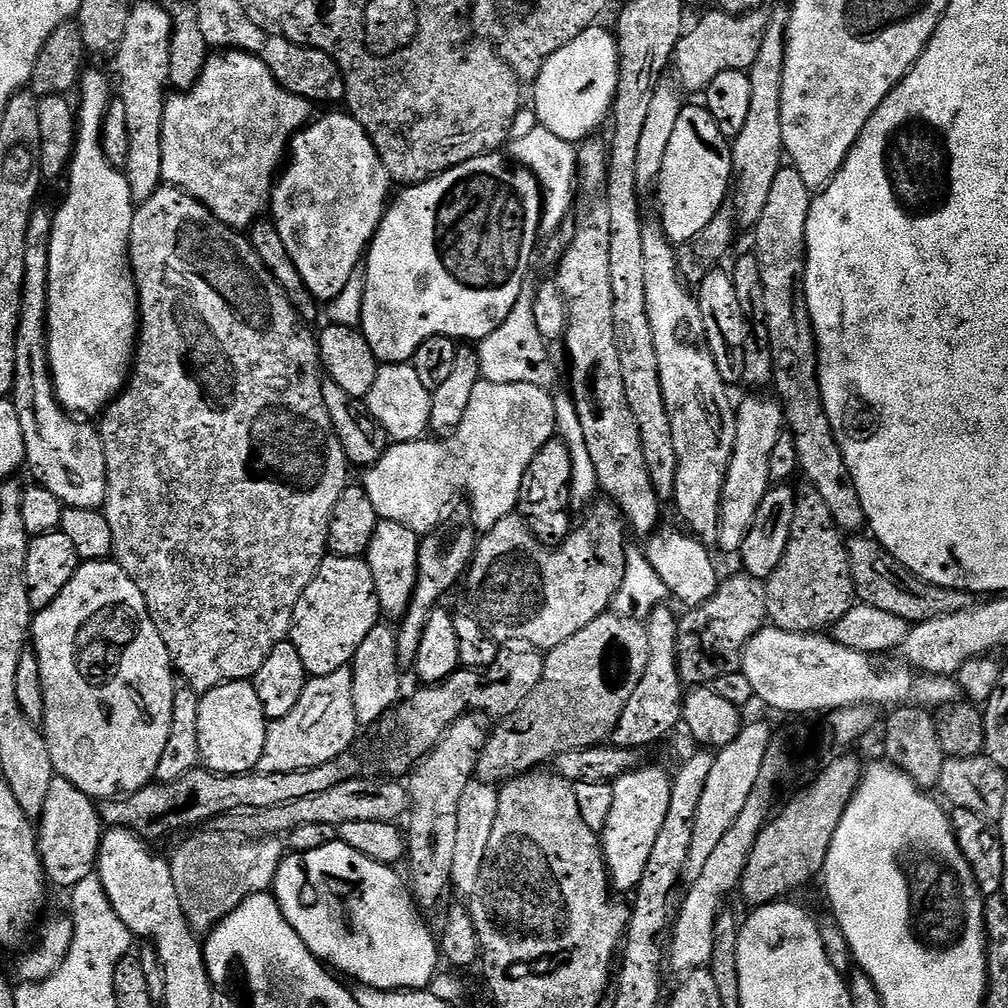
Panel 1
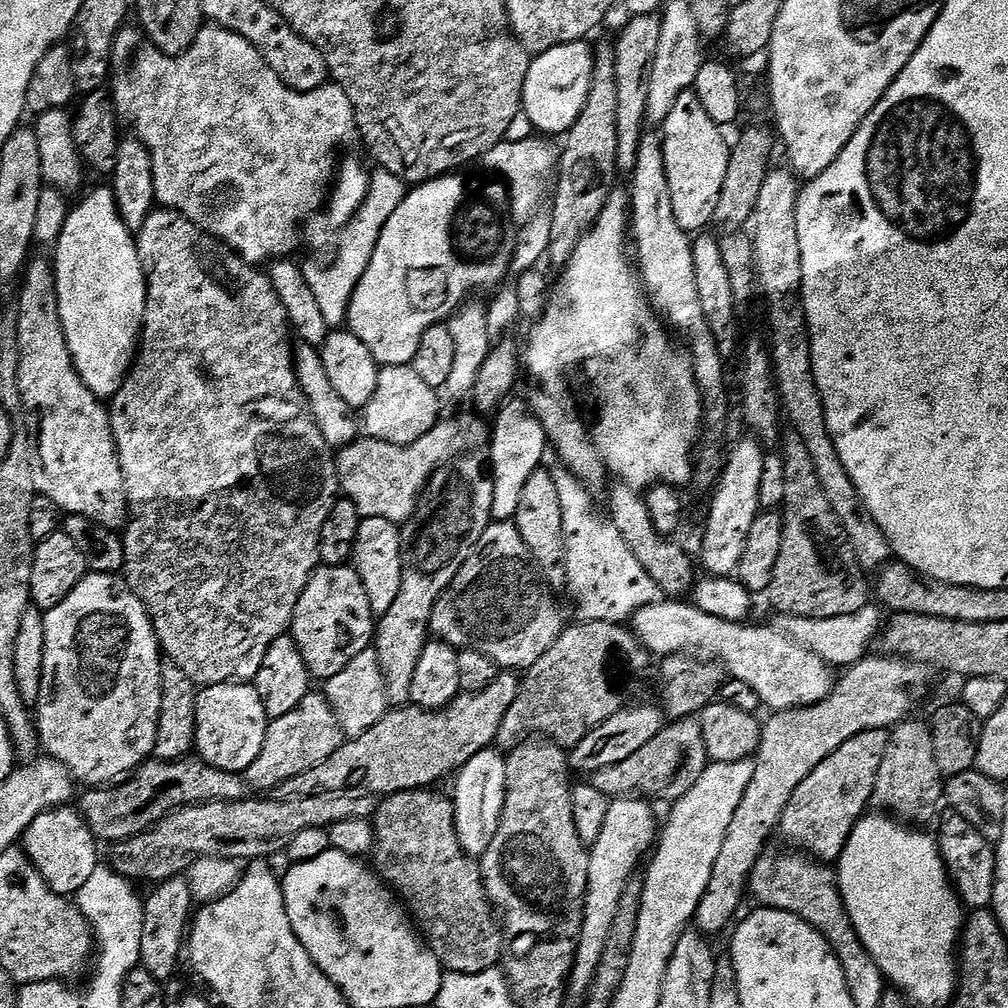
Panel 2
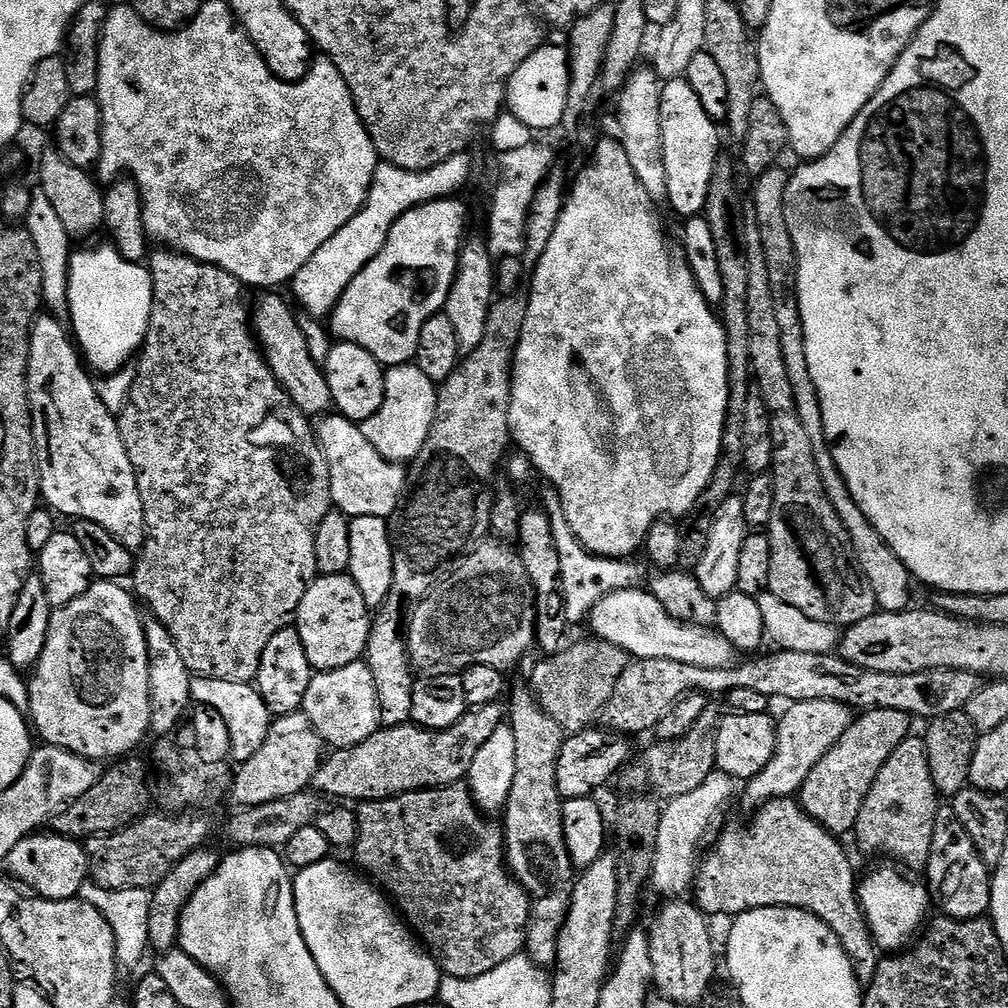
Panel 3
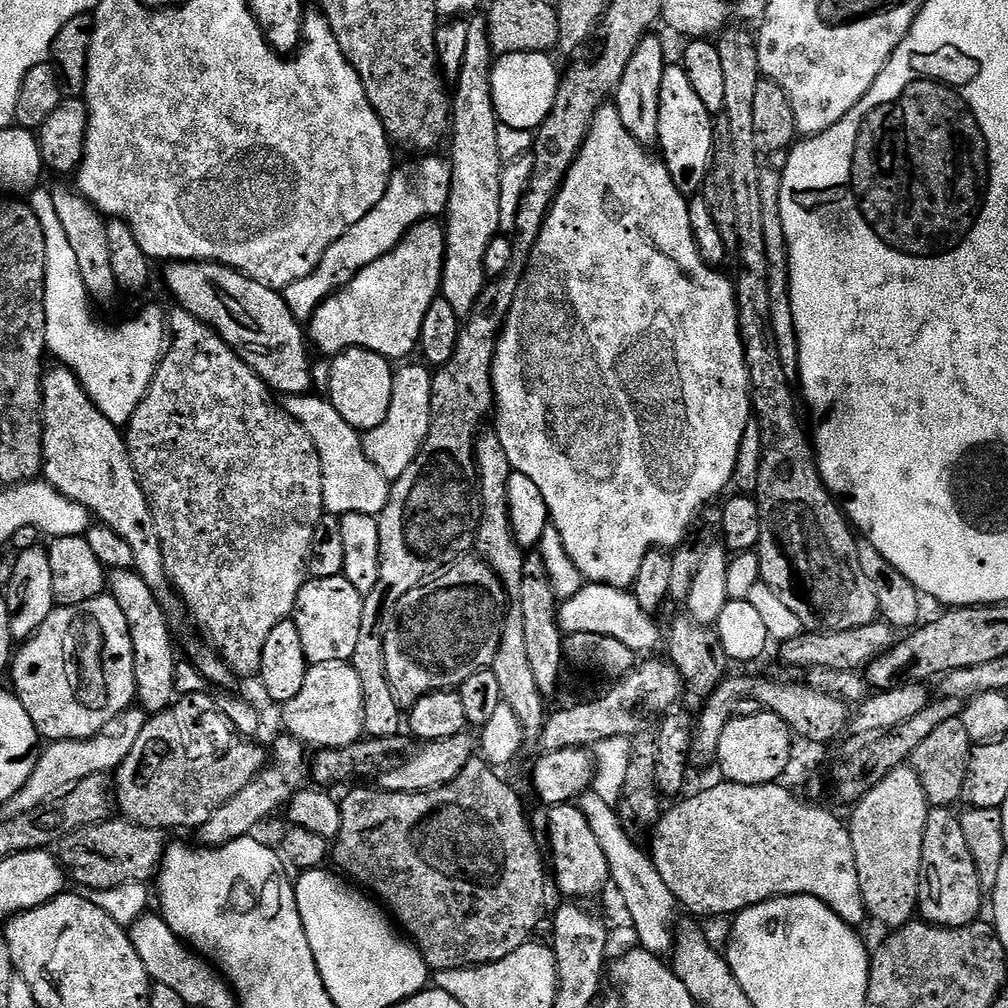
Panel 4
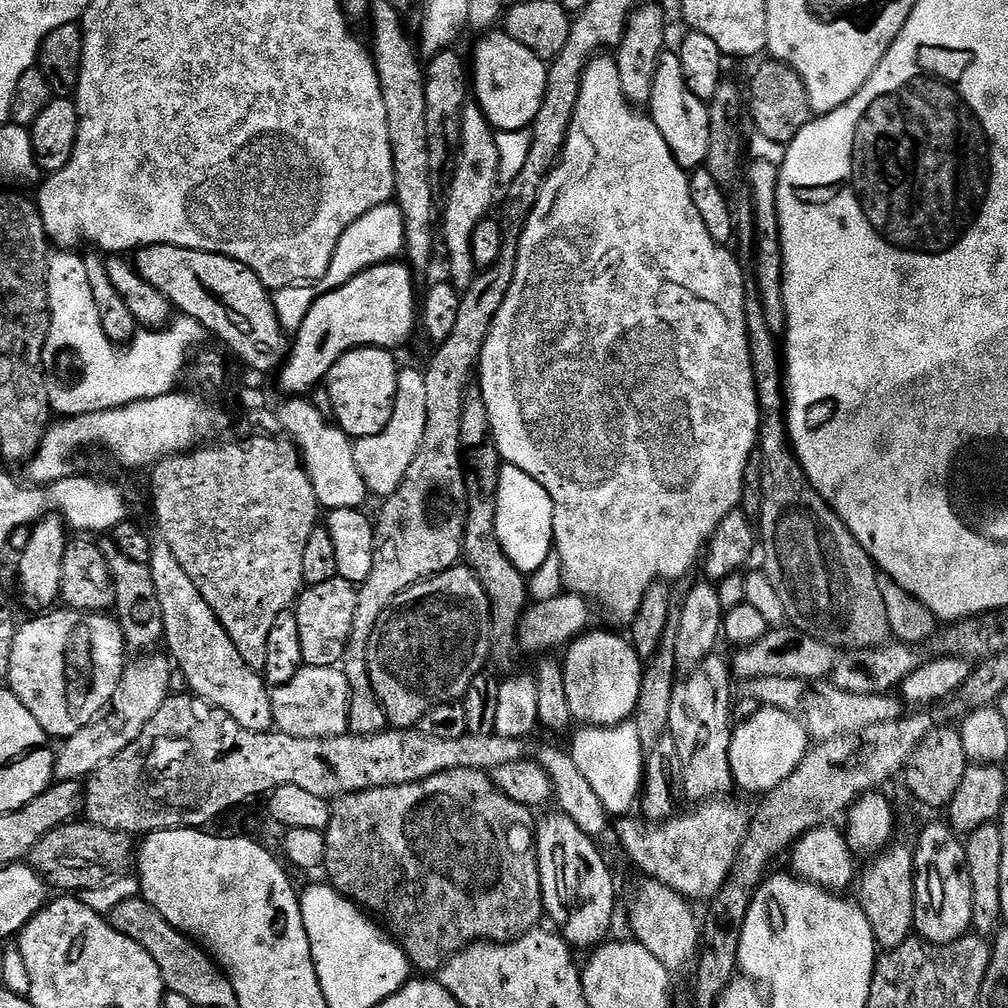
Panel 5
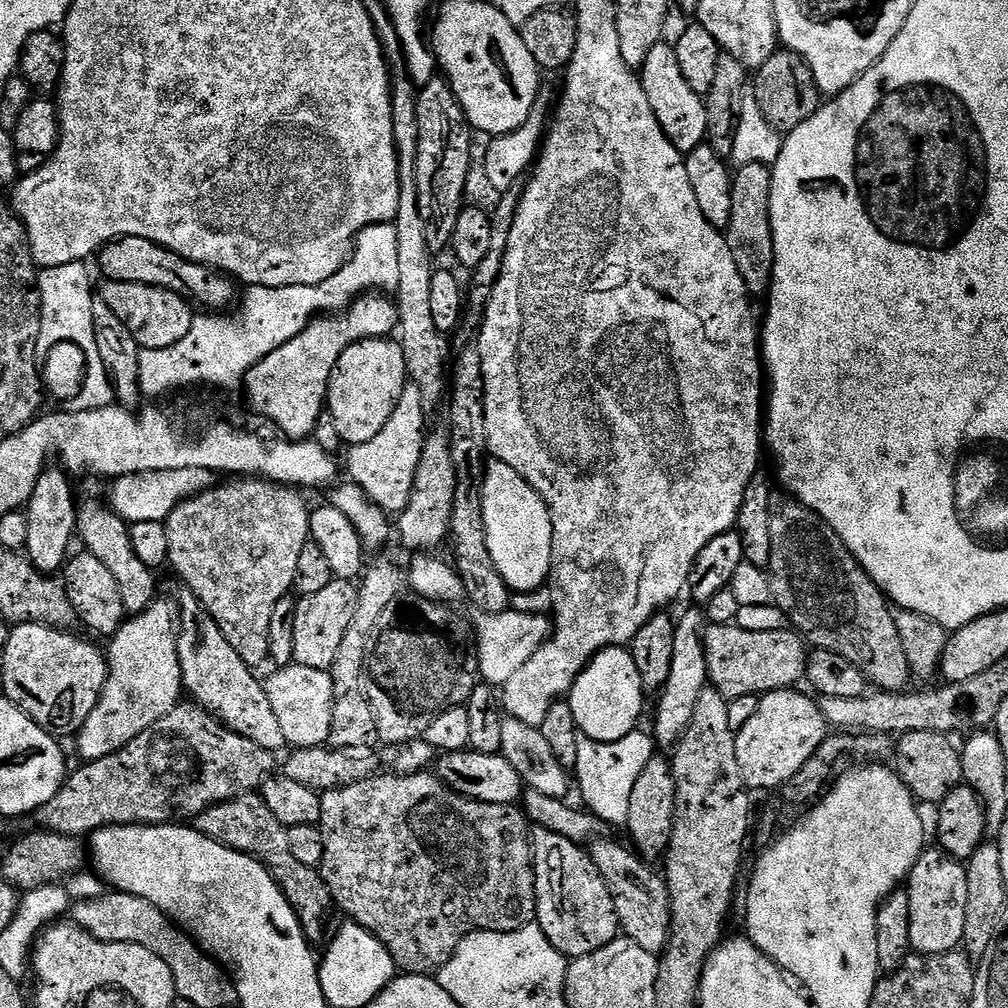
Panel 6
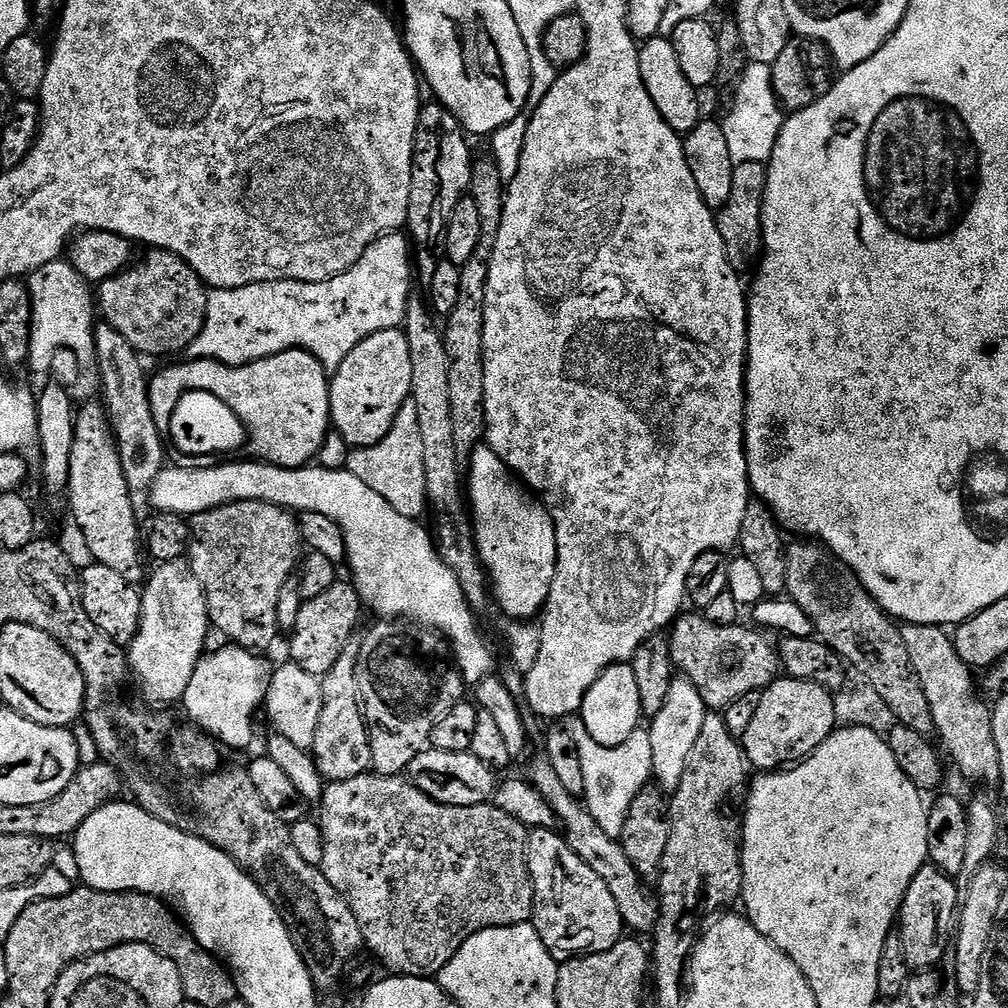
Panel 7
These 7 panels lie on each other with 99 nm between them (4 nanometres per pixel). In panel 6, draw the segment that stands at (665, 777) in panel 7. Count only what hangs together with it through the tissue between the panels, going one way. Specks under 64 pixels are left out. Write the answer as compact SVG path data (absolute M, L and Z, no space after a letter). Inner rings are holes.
M692 606L692 609L684 617L679 617L676 620L674 662L670 662L670 678L666 678L666 686L659 693L660 705L656 708L654 739L657 745L676 746L679 744L694 718L694 708L698 706L698 698L701 697L702 690L709 687L706 650L704 649L705 627L705 613L696 606Z

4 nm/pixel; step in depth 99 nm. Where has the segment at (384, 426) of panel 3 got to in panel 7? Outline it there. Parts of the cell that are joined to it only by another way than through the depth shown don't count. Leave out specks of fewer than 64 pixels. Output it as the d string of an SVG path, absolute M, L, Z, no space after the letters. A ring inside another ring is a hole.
M409 402L402 406L398 418L394 418L394 426L390 430L390 434L386 434L386 438L382 438L382 442L369 448L352 448L348 454L347 471L352 472L354 478L362 478L362 482L366 482L366 486L370 486L370 490L374 490L374 494L382 494L382 498L386 498L386 502L390 502L390 506L394 506L394 510L398 510L398 514L419 521L420 515L423 512L425 515L428 508L428 491L426 490L426 458L422 448L422 430L419 426L415 403Z

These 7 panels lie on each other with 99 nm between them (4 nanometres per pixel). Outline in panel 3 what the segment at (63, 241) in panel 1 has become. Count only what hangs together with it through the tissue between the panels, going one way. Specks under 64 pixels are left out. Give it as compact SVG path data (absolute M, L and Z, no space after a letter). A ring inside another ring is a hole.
M111 246L90 248L71 253L68 274L67 319L72 319L70 332L82 353L82 359L93 373L101 377L113 376L125 367L128 359L135 357L144 346L148 323L152 313L152 273L143 263L135 264L118 254Z

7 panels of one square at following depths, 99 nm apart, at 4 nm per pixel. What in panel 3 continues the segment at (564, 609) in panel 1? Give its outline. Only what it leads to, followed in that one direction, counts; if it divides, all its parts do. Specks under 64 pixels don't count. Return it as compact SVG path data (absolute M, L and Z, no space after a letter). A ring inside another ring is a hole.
M477 543L436 587L411 605L406 616L406 643L413 669L463 670L475 664L485 664L509 670L527 654L528 647L533 647L536 639L536 606L526 566L522 566L520 553L511 543L491 543Z

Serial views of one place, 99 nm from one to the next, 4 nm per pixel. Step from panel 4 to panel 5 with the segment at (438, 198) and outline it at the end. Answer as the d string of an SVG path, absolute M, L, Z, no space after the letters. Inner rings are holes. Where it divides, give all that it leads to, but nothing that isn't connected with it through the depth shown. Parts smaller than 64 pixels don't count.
M389 202L382 206L374 206L374 210L362 214L362 218L358 218L358 222L354 222L354 226L350 226L346 230L346 234L342 234L342 238L334 250L334 258L323 278L309 283L307 286L275 289L272 305L276 307L278 322L284 327L285 333L295 334L300 331L310 306L314 306L314 302L319 296L324 296L328 292L342 287L343 284L350 282L366 269L373 268L375 264L395 261L403 250L404 219L399 204Z

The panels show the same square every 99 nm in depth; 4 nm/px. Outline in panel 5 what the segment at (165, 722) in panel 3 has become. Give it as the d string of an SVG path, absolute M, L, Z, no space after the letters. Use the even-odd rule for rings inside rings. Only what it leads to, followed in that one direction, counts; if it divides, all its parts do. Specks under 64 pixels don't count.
M115 543L103 545L104 556L110 566L110 574L114 582L114 618L120 624L125 645L136 654L148 654L152 648L164 639L164 623L162 622L162 606L158 606L158 594L154 591L154 580L147 564L139 564L120 553Z

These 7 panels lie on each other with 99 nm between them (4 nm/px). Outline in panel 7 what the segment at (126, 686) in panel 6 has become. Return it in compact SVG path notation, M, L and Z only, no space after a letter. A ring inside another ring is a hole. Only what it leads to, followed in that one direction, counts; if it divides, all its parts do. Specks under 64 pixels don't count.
M187 559L166 562L155 570L143 585L140 629L127 654L131 671L140 679L140 688L149 700L145 701L152 706L164 706L160 704L183 701L186 686L190 686L190 678L206 652L204 643L210 633L210 619L204 587Z

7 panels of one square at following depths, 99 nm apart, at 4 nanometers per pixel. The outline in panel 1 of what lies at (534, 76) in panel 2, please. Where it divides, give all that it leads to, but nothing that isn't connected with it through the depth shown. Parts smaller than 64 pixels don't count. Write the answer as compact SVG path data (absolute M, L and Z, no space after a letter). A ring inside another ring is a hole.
M593 26L586 29L574 42L562 46L542 66L538 78L531 85L532 104L536 107L536 120L538 124L556 134L558 138L571 142L583 142L593 135L592 132L600 123L609 119L612 110L612 99L616 97L616 87L618 86L618 70L620 69L620 59L616 49L616 38L611 31L608 32L601 26Z

